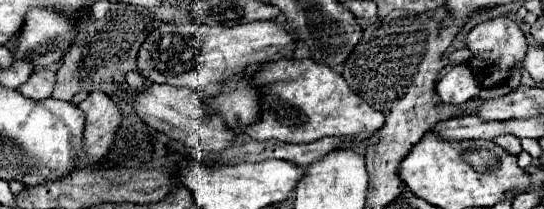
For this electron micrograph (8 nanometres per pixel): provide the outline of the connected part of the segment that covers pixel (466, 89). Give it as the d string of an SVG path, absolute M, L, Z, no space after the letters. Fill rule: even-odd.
M459 64L451 72L447 72L435 88L441 100L447 104L463 104L469 98L477 96L481 90L481 86L477 86L477 80L473 78L473 72L465 64Z

